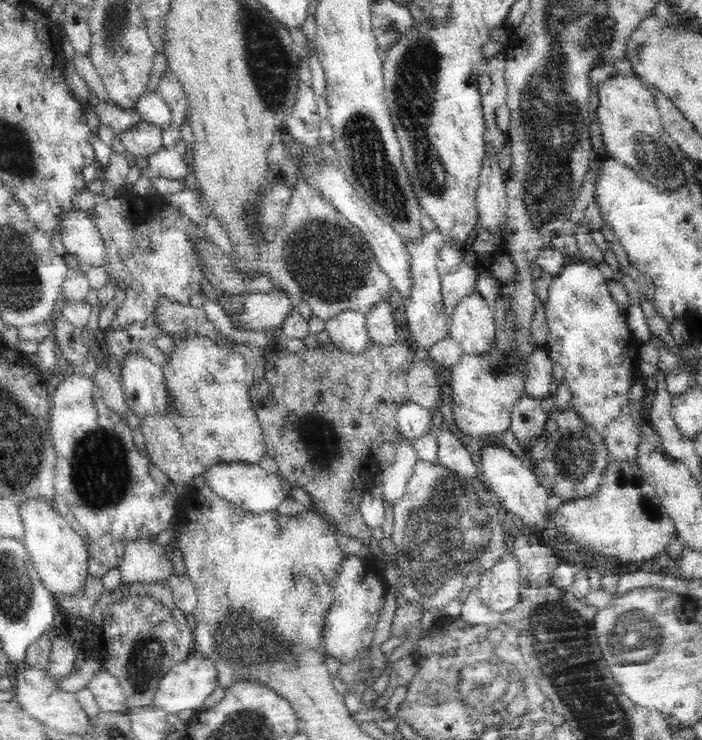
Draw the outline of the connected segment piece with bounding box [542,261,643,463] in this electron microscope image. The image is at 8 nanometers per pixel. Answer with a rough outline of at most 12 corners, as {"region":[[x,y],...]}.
{"region":[[565,265],[542,348],[609,460],[637,463],[643,343],[598,266]]}

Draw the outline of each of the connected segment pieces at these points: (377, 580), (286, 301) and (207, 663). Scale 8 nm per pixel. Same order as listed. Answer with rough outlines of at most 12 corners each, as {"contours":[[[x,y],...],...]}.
{"contours":[[[350,554],[333,580],[326,653],[356,662],[389,587],[382,563]],[[247,292],[239,322],[280,329],[297,303],[286,292]],[[190,654],[158,684],[153,708],[188,716],[217,688],[210,660]]]}

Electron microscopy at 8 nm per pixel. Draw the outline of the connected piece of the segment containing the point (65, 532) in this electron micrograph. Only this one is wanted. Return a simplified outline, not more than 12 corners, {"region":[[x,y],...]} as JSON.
{"region":[[44,499],[19,506],[38,578],[54,596],[83,593],[88,549]]}

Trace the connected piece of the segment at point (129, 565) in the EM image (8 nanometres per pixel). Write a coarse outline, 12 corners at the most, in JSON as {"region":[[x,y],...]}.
{"region":[[156,539],[128,542],[123,582],[170,578],[173,566]]}

